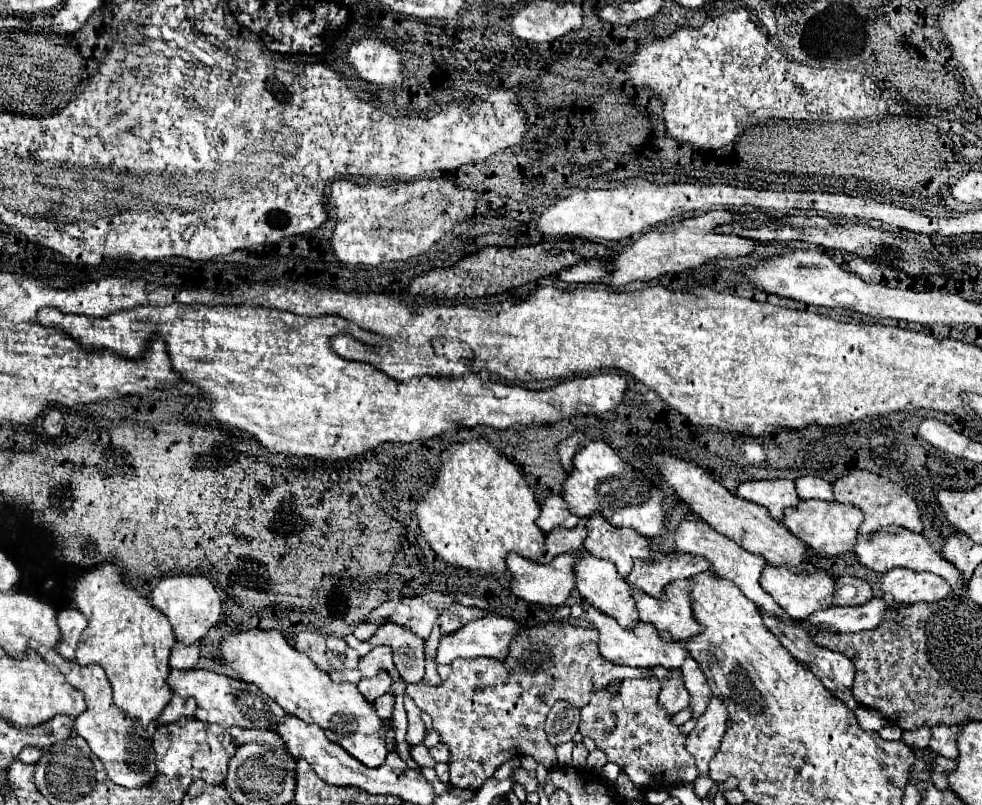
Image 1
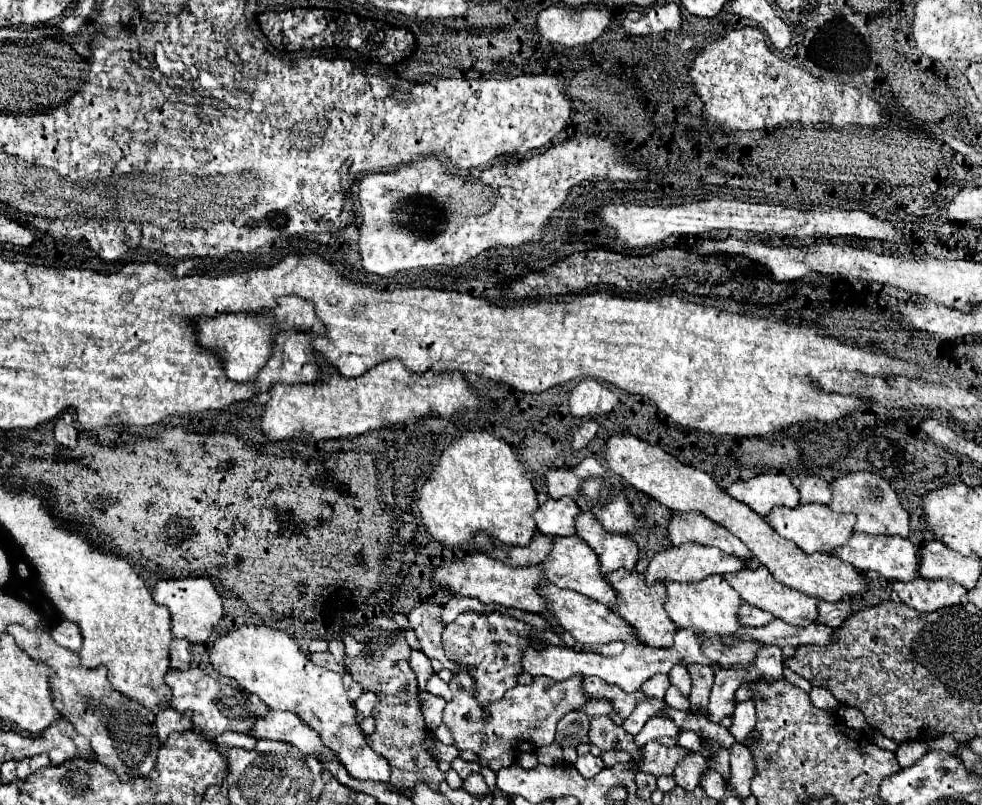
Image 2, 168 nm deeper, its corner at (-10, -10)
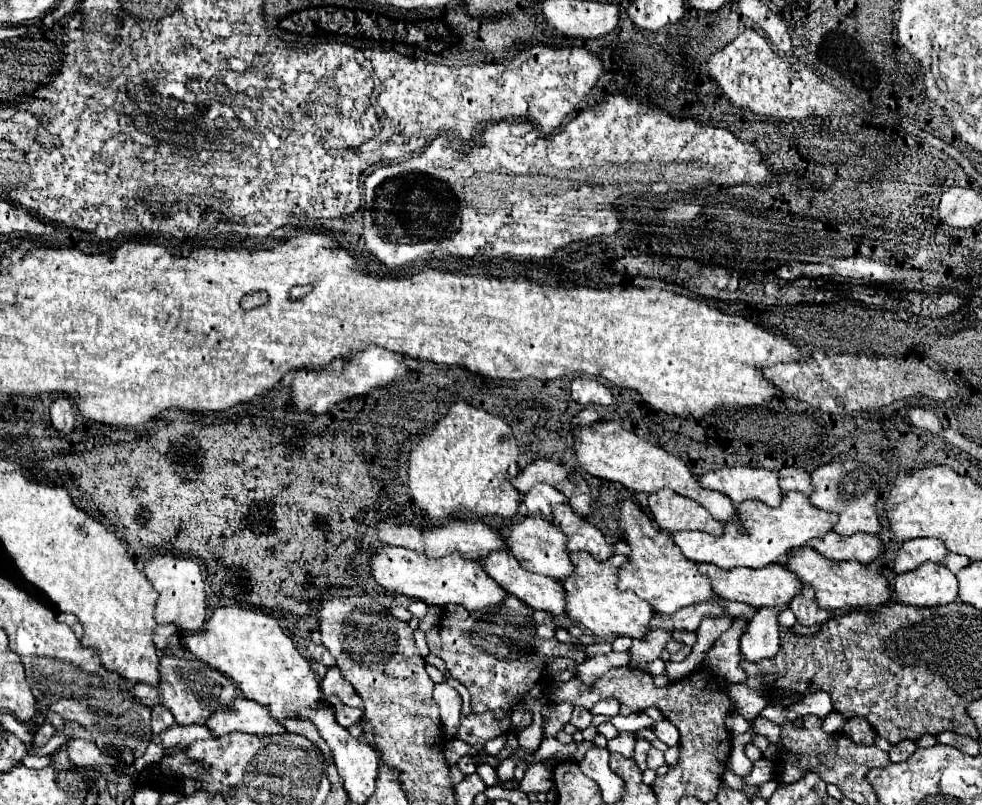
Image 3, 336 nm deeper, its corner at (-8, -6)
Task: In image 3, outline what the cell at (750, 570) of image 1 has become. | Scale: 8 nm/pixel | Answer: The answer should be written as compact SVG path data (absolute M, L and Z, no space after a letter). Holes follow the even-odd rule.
M667 489L649 495L649 509L653 513L653 519L661 529L667 529L669 533L673 531L703 531L713 537L723 535L723 525L715 521L707 509L699 507L695 501L675 495Z

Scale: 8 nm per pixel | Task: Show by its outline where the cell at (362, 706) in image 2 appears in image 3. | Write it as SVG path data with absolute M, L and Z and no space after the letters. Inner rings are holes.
M333 701L333 705L335 705L335 715L337 715L337 721L339 721L339 725L343 725L343 727L355 725L355 723L363 717L363 709L343 705L341 701Z

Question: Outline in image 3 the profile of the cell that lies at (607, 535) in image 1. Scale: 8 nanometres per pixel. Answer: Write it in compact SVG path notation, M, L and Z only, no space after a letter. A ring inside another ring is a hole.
M563 503L559 505L559 509L555 509L553 521L555 525L561 525L561 529L567 533L567 547L571 549L571 553L585 551L597 561L607 561L613 555L613 545L607 541L603 531L579 517L569 503Z

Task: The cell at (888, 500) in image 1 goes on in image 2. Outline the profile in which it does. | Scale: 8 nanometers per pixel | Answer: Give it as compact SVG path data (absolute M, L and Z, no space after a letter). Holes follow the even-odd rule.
M855 471L843 477L837 477L831 481L831 509L837 513L853 513L857 517L855 531L861 533L873 533L873 535L899 535L907 537L909 535L909 513L901 507L895 491L889 487L889 483L879 477L877 473L869 471Z

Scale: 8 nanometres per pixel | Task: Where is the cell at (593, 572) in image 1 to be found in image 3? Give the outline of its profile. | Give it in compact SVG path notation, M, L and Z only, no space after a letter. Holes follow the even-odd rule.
M543 515L525 517L521 521L513 521L501 533L503 533L503 537L507 537L507 541L511 541L513 557L527 571L539 573L539 575L547 575L547 577L553 577L557 581L563 581L563 579L567 579L567 577L571 577L575 573L575 565L571 563L569 549L567 549L567 535L557 525L547 521Z

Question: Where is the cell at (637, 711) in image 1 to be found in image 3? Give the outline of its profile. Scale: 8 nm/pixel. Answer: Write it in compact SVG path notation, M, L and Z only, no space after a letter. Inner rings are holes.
M651 747L651 749L649 749L649 755L647 755L647 767L649 767L649 769L659 769L661 765L665 765L663 753L661 753L659 749Z

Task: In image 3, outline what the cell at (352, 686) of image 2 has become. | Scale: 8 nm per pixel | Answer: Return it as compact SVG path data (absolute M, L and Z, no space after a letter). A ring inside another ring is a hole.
M337 667L329 669L327 675L323 677L323 693L325 695L334 695L347 705L361 705L363 701L357 697L352 685L341 675Z

